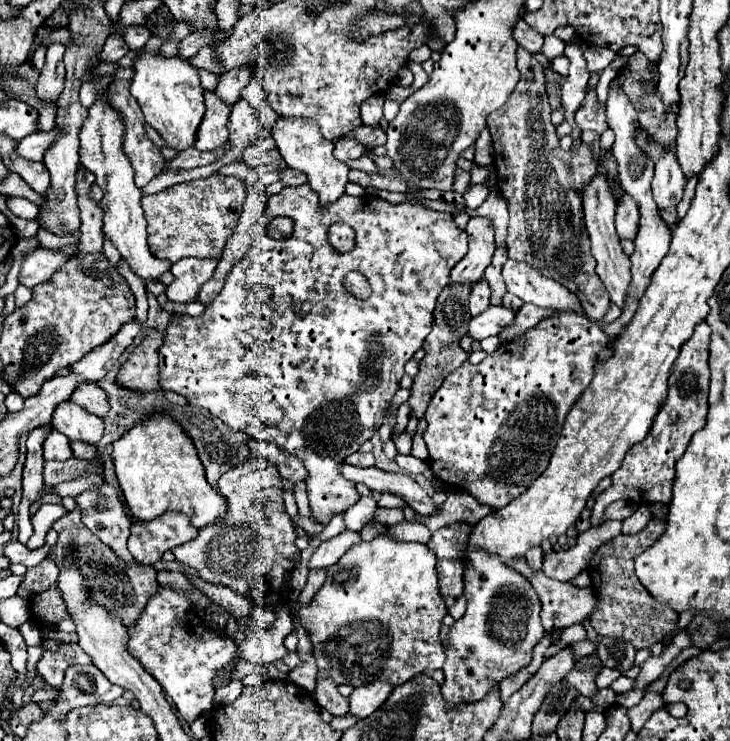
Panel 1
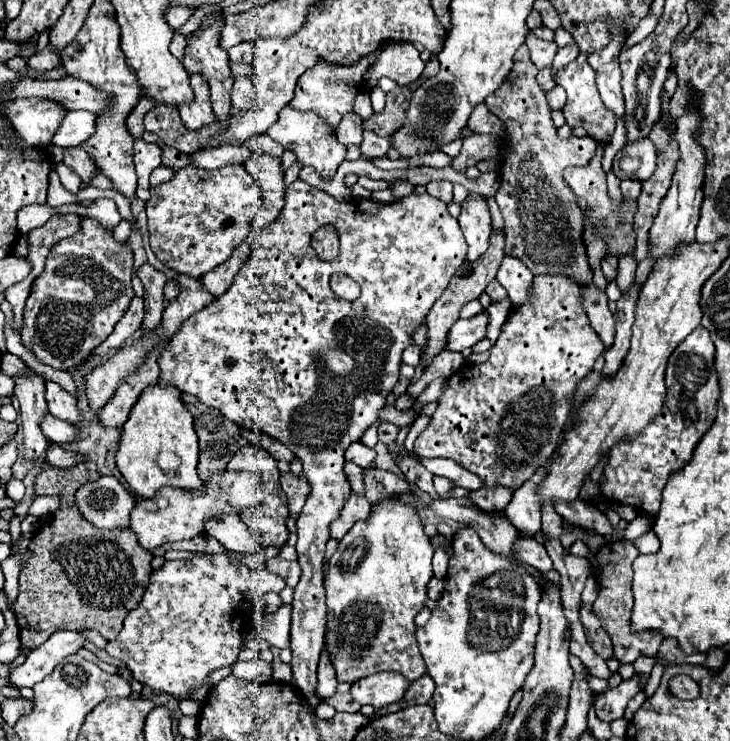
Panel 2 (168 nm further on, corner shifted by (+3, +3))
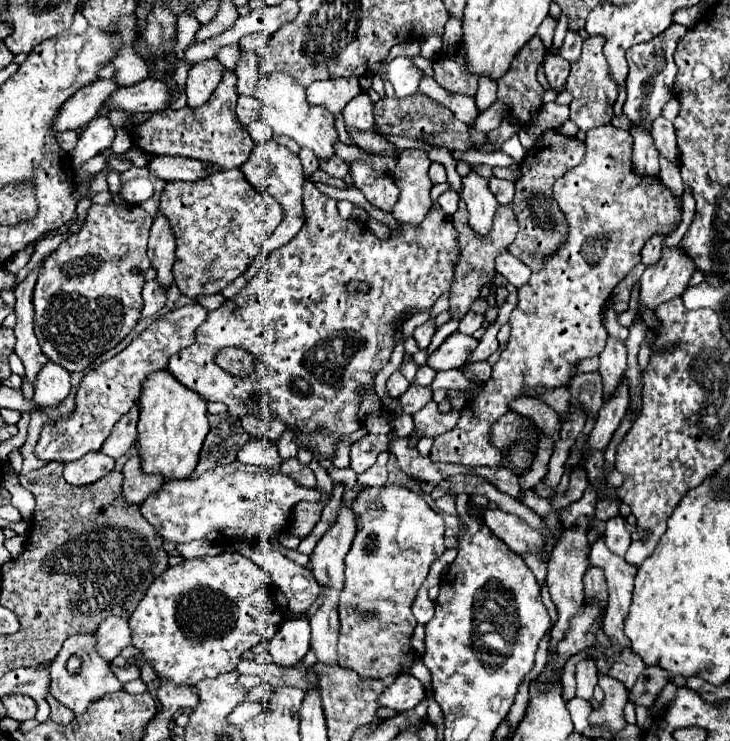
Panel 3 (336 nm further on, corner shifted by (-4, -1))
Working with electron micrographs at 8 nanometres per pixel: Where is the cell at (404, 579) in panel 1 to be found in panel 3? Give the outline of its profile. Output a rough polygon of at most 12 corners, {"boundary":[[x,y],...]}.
{"boundary":[[365,488],[339,594],[339,666],[407,674],[443,518]]}

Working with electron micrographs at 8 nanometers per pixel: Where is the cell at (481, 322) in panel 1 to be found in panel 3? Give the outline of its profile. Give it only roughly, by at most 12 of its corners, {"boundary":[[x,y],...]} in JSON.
{"boundary":[[453,332],[429,358],[439,370],[461,368],[479,340]]}

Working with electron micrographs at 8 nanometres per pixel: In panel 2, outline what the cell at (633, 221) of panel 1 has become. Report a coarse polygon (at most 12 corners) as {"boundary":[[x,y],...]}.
{"boundary":[[622,180],[622,192],[628,198],[640,196],[640,180]]}

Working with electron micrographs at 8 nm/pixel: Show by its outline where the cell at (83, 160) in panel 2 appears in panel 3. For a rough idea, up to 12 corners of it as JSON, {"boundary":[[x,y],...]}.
{"boundary":[[61,132],[57,142],[71,154],[77,142],[77,132]]}

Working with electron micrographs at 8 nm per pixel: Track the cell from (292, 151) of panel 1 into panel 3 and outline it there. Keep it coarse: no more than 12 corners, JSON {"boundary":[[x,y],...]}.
{"boundary":[[265,74],[255,98],[275,134],[335,156],[335,118],[305,86]]}

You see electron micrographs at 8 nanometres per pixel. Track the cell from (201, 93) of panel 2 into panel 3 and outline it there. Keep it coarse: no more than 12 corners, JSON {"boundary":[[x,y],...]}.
{"boundary":[[217,58],[191,66],[185,84],[189,108],[211,98],[221,80]]}

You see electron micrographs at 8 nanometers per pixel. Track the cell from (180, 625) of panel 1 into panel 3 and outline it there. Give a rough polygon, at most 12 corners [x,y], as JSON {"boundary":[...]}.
{"boundary":[[237,552],[183,560],[131,614],[161,680],[233,672],[283,620]]}

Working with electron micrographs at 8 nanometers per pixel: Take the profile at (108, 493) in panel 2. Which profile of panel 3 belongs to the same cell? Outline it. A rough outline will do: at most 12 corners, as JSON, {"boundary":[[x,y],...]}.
{"boundary":[[139,456],[123,468],[121,496],[127,504],[143,500],[163,484],[159,476],[145,476]]}

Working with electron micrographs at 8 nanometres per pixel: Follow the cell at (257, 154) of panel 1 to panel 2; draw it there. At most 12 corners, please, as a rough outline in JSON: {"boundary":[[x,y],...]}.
{"boundary":[[218,146],[190,154],[190,164],[212,170],[244,164],[252,150]]}

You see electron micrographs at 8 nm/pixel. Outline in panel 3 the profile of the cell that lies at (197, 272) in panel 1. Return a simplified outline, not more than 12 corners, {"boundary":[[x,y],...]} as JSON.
{"boundary":[[207,310],[151,322],[83,376],[75,412],[47,424],[35,454],[71,462],[95,452],[143,382],[195,342]]}

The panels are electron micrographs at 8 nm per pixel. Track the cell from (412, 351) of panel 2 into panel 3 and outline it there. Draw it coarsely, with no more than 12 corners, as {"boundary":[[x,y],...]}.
{"boundary":[[427,320],[415,328],[413,338],[419,350],[431,344],[435,322]]}

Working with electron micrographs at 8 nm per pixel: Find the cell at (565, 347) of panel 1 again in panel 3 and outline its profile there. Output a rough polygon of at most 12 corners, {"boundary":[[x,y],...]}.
{"boundary":[[587,132],[553,196],[569,240],[517,290],[511,336],[429,458],[529,470],[493,424],[607,342],[603,304],[681,208],[631,132]]}

